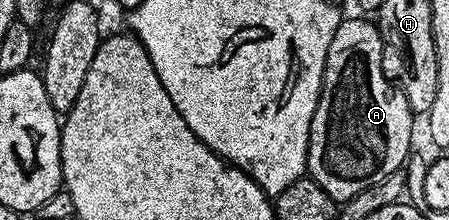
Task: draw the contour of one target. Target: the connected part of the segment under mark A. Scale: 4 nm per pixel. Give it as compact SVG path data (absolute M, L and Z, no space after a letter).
M358 16L351 17L348 21L347 18L340 20L337 31L333 35L333 43L329 43L329 55L325 59L325 71L323 72L323 86L321 87L321 95L317 103L317 111L311 120L311 134L309 135L309 147L307 148L307 173L311 180L316 181L337 203L347 201L353 195L365 191L365 187L373 187L377 183L381 183L381 179L400 172L404 168L402 166L403 160L406 159L407 152L411 149L411 120L413 120L413 114L402 88L395 86L394 89L387 82L386 75L383 74L383 52L385 52L385 46L383 37L379 34L378 24L366 16Z

